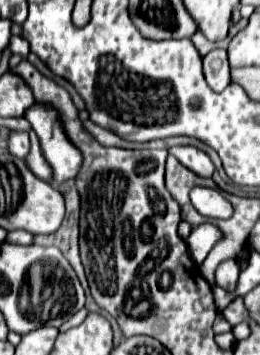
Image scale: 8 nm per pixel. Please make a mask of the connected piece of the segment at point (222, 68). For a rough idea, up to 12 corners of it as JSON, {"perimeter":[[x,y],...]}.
{"perimeter":[[226,50],[204,58],[204,76],[214,92],[230,84]]}

